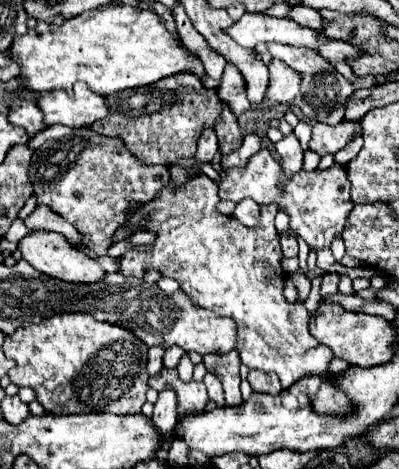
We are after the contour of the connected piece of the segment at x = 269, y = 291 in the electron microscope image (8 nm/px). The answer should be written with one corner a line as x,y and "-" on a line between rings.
193,174
185,184
175,184
169,180
161,192
149,204
135,204
135,210
129,212
129,220
123,224
133,226
141,220
145,220
147,232
155,234
155,242
149,244
149,252
139,252
133,248
127,252
127,256
121,258
119,272
123,276
133,276
143,280
145,272
149,268
157,270
161,276
169,276
179,282
181,290
193,300
197,308
205,308
215,312
217,316
227,316
233,318
237,324
237,352
241,356
241,362
247,368
257,368
263,372
275,372
283,384
283,388
289,388
297,380
319,374
319,376
329,376
331,372
327,370
333,352
319,344
311,334
309,334
309,310
305,308
305,302
287,302
283,288
285,288
285,270
281,268
281,246
279,246
279,234
275,230
274,220
278,212
275,203
262,204
261,224
257,228
245,228
235,216
221,214
217,210
217,204
221,198
217,196
217,182
211,180
207,174

